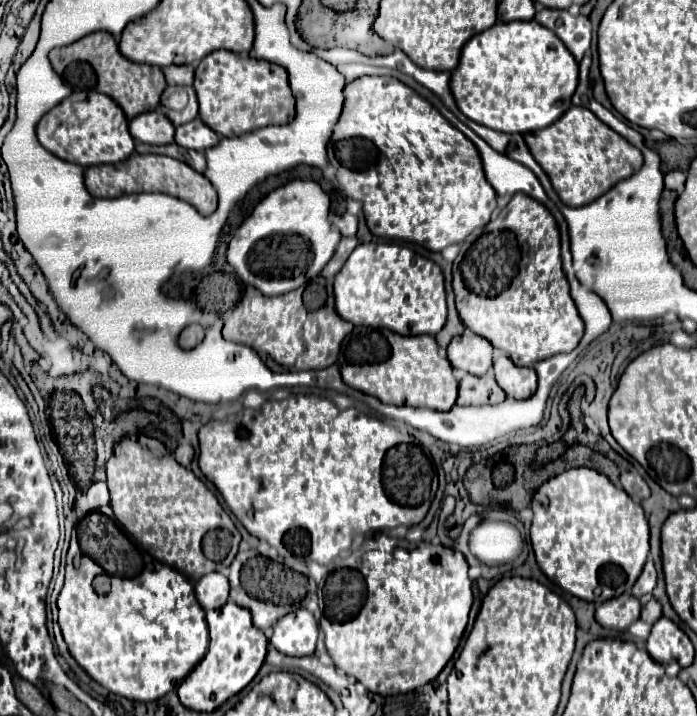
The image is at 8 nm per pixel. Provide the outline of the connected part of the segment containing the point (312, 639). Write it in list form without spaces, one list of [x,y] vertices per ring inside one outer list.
[[[300,608],[298,612],[286,614],[282,620],[278,620],[272,638],[270,644],[274,644],[274,648],[286,656],[310,656],[316,648],[318,624],[312,612]]]

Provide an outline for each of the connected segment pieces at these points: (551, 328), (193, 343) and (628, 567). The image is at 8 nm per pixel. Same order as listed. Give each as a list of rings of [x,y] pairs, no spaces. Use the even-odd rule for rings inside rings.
[[[514,194],[490,228],[506,228],[506,232],[518,236],[522,268],[518,268],[514,284],[510,284],[502,296],[494,296],[494,300],[490,300],[490,296],[474,296],[474,292],[462,284],[462,276],[454,276],[456,308],[462,324],[486,338],[494,348],[504,350],[518,366],[532,366],[554,354],[572,352],[584,334],[584,324],[570,298],[570,286],[560,260],[558,226],[552,214],[534,198]]]
[[[192,324],[188,328],[184,328],[178,336],[178,346],[184,350],[192,350],[196,348],[200,342],[204,340],[204,328],[198,324]]]
[[[572,468],[550,480],[546,480],[532,498],[532,528],[530,542],[536,554],[540,570],[564,592],[600,604],[614,596],[632,590],[634,580],[640,576],[650,544],[648,544],[648,520],[642,506],[634,502],[622,488],[616,488],[604,474],[590,468]]]

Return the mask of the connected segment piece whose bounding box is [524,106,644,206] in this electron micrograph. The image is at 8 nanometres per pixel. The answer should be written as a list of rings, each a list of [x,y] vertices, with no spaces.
[[[580,106],[566,110],[554,124],[524,134],[524,140],[566,206],[590,204],[614,184],[638,172],[644,162],[638,148],[600,122],[590,110]]]

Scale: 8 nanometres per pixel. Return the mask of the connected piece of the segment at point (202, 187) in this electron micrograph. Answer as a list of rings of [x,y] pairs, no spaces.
[[[132,154],[124,162],[118,164],[104,164],[104,166],[90,166],[84,170],[84,184],[94,198],[118,198],[122,194],[132,192],[162,192],[176,196],[188,204],[192,204],[200,214],[212,214],[218,204],[216,190],[212,184],[198,172],[194,172],[188,164],[156,154]]]

